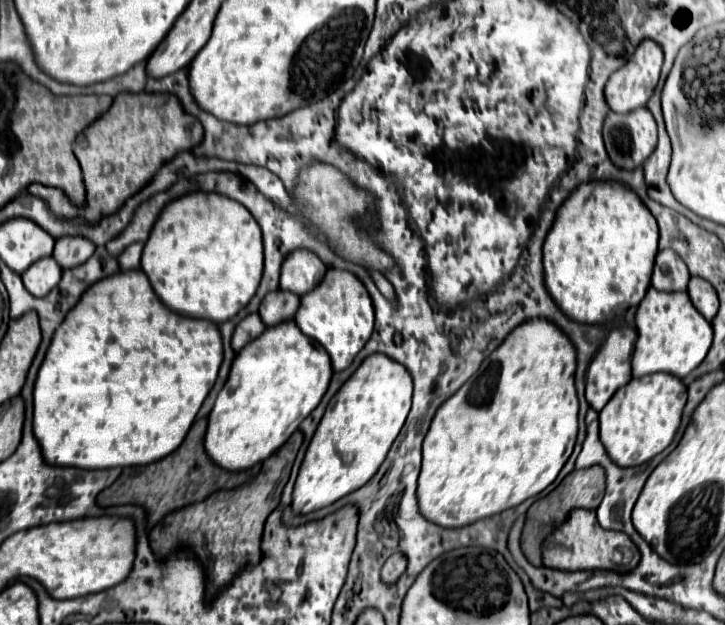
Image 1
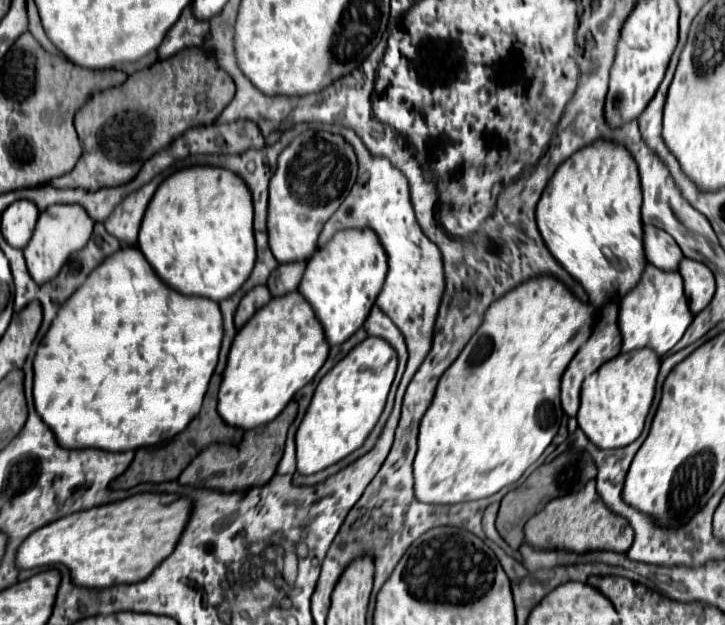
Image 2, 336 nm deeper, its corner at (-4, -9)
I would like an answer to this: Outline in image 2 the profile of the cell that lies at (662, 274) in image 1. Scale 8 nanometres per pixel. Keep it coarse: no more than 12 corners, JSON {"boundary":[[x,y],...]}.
{"boundary":[[644,224],[644,256],[662,270],[684,258],[676,240]]}

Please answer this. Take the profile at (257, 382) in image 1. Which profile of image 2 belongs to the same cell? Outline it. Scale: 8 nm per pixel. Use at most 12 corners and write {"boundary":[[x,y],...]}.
{"boundary":[[298,290],[238,330],[224,422],[274,420],[330,346]]}

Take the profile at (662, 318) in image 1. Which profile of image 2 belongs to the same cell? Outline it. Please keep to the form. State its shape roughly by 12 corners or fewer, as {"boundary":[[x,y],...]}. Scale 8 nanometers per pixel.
{"boundary":[[648,262],[622,298],[622,352],[662,356],[694,316],[680,272]]}

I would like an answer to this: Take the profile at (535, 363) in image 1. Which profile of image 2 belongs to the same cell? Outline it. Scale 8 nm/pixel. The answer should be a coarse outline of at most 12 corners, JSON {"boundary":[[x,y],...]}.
{"boundary":[[542,274],[440,376],[414,494],[516,482],[558,432],[592,306]]}

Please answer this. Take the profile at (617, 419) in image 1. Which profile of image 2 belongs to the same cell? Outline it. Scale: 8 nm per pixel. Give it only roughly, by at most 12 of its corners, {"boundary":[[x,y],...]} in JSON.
{"boundary":[[620,352],[584,378],[576,420],[608,450],[640,436],[660,356]]}

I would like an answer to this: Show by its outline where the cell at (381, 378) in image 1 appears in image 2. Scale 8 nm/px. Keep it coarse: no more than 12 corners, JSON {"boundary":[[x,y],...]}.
{"boundary":[[366,338],[322,376],[296,430],[314,474],[362,446],[396,350]]}

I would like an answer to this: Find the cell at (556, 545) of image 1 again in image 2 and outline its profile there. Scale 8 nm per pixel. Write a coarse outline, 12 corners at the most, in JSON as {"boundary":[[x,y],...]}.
{"boundary":[[590,480],[524,524],[534,548],[626,552],[634,540]]}

